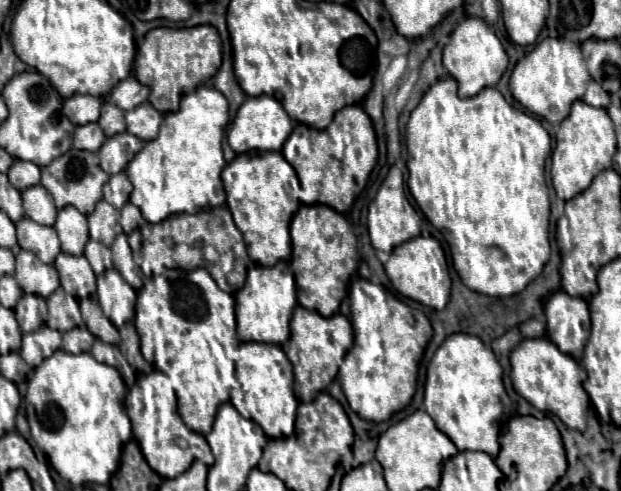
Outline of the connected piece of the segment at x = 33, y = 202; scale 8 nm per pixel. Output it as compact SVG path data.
M40 184L34 188L28 188L22 192L22 200L24 200L24 210L28 214L28 218L32 218L38 224L46 224L46 226L54 226L56 222L56 206L52 196L46 192L46 188L42 188Z

